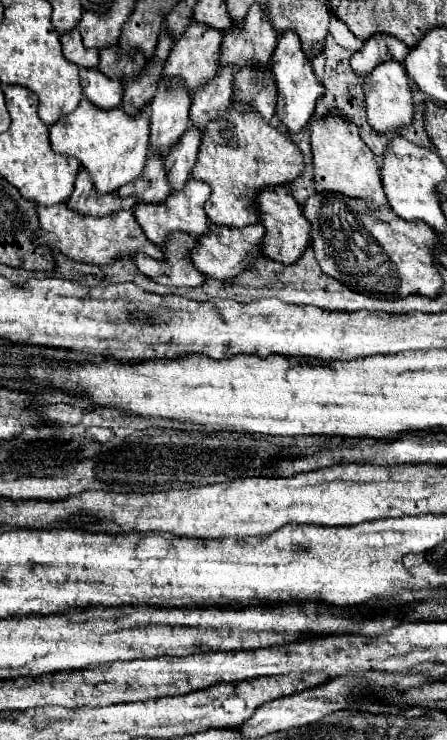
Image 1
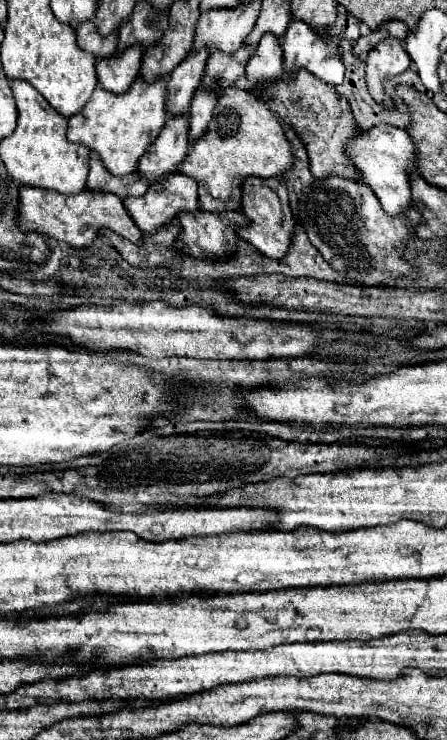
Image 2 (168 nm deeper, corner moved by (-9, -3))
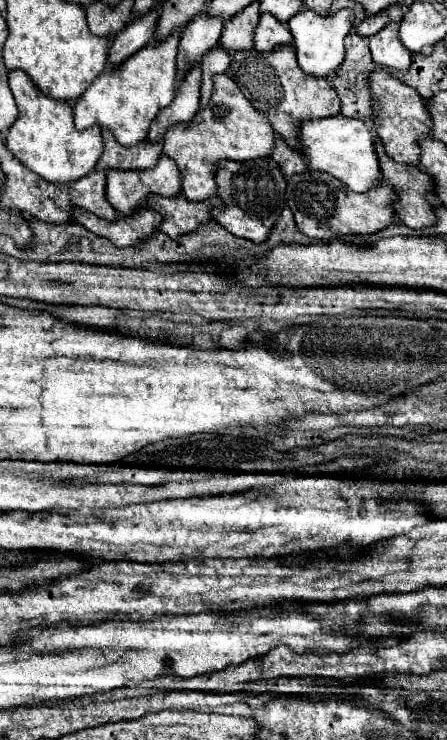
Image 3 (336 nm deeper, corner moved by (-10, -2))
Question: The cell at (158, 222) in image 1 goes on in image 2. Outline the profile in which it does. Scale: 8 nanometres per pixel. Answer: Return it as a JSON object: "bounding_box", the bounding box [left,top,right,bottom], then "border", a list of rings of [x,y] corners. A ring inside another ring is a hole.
{"bounding_box":[125,173,201,233],"border":[[[173,173],[171,179],[163,181],[163,185],[151,185],[143,197],[125,201],[125,207],[127,207],[129,215],[133,217],[135,225],[137,225],[143,233],[157,233],[163,225],[171,223],[179,213],[183,213],[183,211],[197,213],[197,211],[201,209],[201,207],[199,207],[197,181],[195,181],[193,177],[183,175],[183,173]]]}

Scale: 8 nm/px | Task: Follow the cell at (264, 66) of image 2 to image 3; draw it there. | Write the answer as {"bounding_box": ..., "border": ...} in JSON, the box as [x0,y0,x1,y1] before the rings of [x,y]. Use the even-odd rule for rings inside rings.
{"bounding_box":[254,12,292,52],"border":[[[264,12],[254,30],[254,44],[258,52],[268,52],[278,44],[290,44],[290,42],[292,42],[292,34],[286,28],[286,24],[276,20],[276,16]]]}

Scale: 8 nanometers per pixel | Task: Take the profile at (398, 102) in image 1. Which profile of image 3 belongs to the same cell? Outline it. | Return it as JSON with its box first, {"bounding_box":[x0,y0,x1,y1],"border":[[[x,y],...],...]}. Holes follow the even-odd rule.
{"bounding_box":[370,22,412,70],"border":[[[390,22],[384,30],[370,36],[370,52],[376,64],[384,64],[394,70],[408,70],[412,52],[408,52],[408,48],[400,42],[398,26],[400,24]]]}

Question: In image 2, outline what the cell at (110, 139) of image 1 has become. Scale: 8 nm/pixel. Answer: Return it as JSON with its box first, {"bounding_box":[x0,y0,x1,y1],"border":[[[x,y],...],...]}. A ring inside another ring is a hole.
{"bounding_box":[67,81,167,177],"border":[[[135,81],[123,97],[115,97],[111,93],[103,93],[103,89],[95,89],[89,103],[69,119],[67,141],[81,143],[89,151],[95,151],[103,163],[103,167],[115,175],[125,177],[135,173],[139,159],[147,153],[147,149],[155,143],[161,133],[167,111],[163,109],[163,89],[165,81],[155,81],[155,85],[143,85],[143,81]]]}

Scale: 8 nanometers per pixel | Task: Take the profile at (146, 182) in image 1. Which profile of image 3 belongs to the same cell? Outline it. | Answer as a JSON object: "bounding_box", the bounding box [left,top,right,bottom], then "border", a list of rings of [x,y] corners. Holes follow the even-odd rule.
{"bounding_box":[148,66,200,142],"border":[[[194,66],[178,82],[172,104],[168,108],[162,108],[156,114],[156,120],[152,120],[152,126],[148,132],[150,142],[160,140],[172,124],[192,120],[192,116],[198,112],[198,108],[200,108],[200,68]]]}

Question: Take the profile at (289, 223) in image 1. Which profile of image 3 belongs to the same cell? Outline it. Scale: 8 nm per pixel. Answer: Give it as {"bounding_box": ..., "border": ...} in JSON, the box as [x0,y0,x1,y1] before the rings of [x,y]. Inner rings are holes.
{"bounding_box":[212,158,286,244],"border":[[[270,158],[244,160],[244,162],[220,160],[216,168],[216,186],[218,186],[218,196],[224,202],[224,206],[214,208],[212,218],[216,218],[230,234],[238,238],[248,238],[256,244],[264,242],[284,208],[286,180],[278,164]]]}

